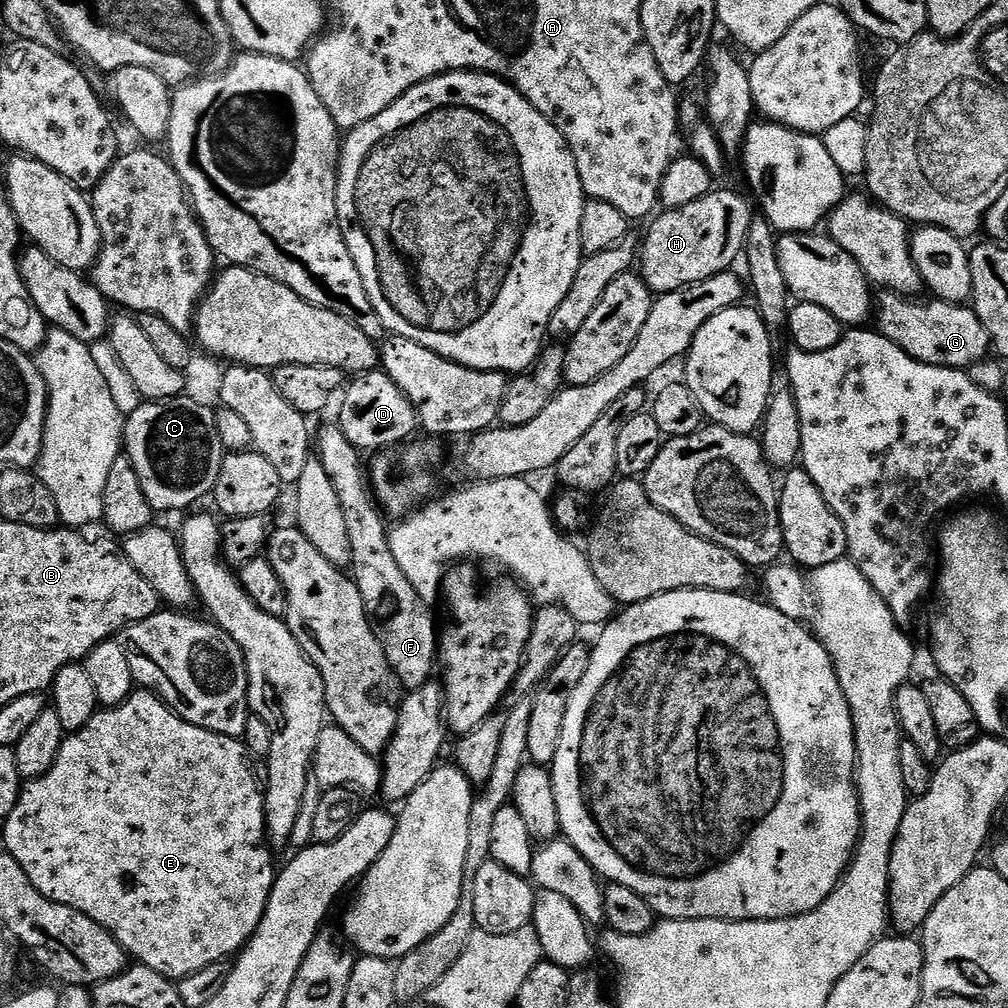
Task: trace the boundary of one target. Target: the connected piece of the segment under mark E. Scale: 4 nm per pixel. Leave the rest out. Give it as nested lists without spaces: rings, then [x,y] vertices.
[[[136,690],[117,708],[97,710],[94,718],[90,718],[82,730],[65,735],[64,745],[62,750],[58,750],[58,758],[52,769],[42,778],[27,781],[21,787],[18,806],[14,806],[14,810],[10,810],[3,821],[3,847],[9,856],[16,859],[18,866],[22,866],[26,878],[30,878],[43,896],[86,914],[86,918],[94,918],[94,922],[107,930],[133,961],[162,974],[167,980],[179,982],[206,966],[235,957],[262,922],[278,868],[272,865],[274,852],[268,843],[264,825],[266,776],[261,765],[259,768],[256,764],[259,764],[257,757],[248,753],[243,739],[194,726],[173,712],[155,692]]]

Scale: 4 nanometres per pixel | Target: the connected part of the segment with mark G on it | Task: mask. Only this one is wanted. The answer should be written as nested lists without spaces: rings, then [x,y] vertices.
[[[881,291],[874,308],[874,324],[880,335],[893,340],[910,358],[930,366],[967,370],[985,359],[992,348],[992,340],[975,308],[945,300],[924,301],[924,298],[905,298],[897,292]]]

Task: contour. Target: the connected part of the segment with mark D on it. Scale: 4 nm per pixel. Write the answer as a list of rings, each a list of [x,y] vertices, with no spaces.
[[[377,370],[357,375],[353,380],[356,381],[353,384],[351,381],[343,389],[344,405],[340,408],[338,423],[342,434],[350,438],[354,447],[364,454],[376,454],[381,450],[392,450],[388,448],[394,447],[395,444],[403,445],[411,441],[412,431],[417,431],[418,428],[416,411],[410,398],[406,398],[406,394],[402,394],[398,386],[394,386],[392,379],[382,370]]]

